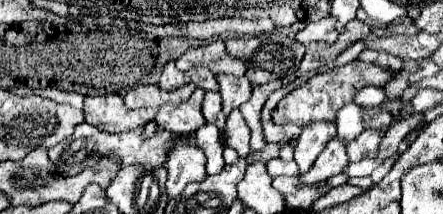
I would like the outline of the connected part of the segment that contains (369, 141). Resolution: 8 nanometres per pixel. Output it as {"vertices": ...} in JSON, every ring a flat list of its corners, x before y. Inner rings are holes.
{"vertices":[[363,131,351,145,347,145,349,161,361,161,365,157,377,157,379,147,387,131]]}

